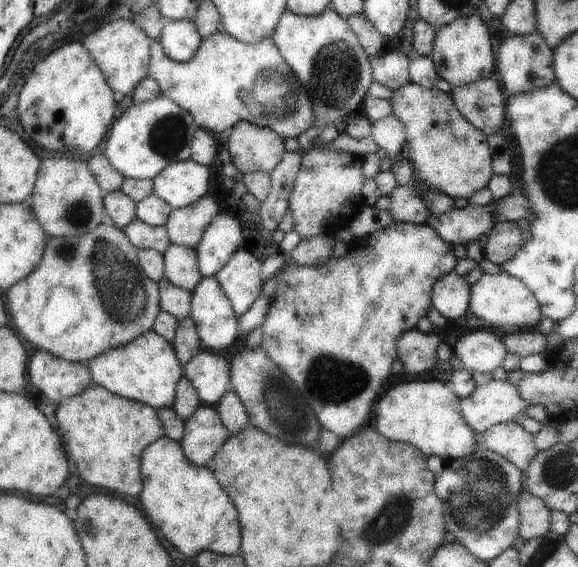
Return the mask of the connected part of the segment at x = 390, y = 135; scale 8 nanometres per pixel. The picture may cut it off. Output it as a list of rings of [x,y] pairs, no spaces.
[[[393,113],[383,119],[372,122],[370,133],[372,140],[389,153],[391,159],[400,158],[406,141],[405,124]]]

